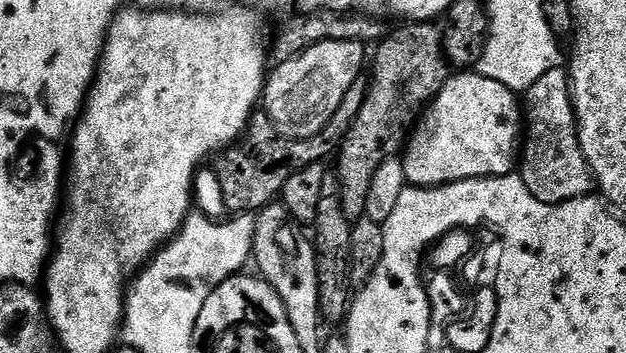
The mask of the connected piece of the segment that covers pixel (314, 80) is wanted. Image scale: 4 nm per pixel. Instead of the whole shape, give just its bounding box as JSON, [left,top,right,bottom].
[261,41,364,137]

